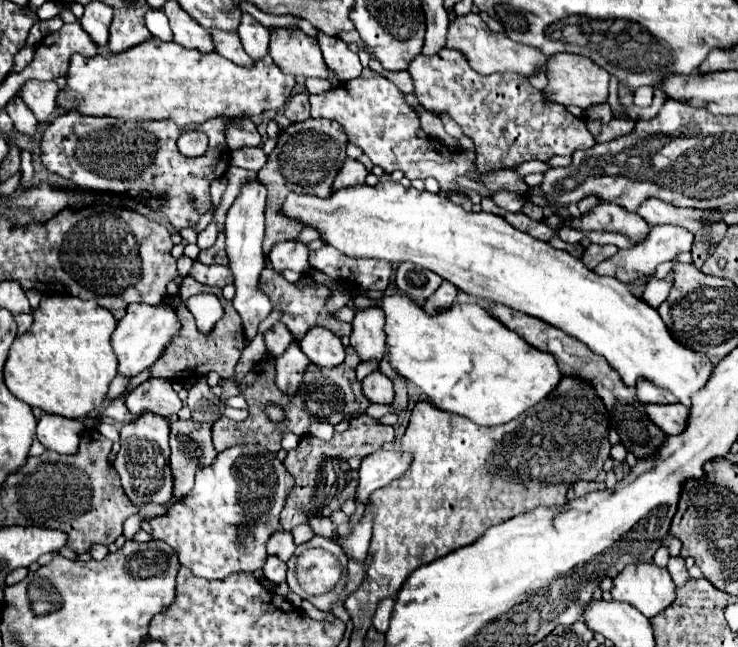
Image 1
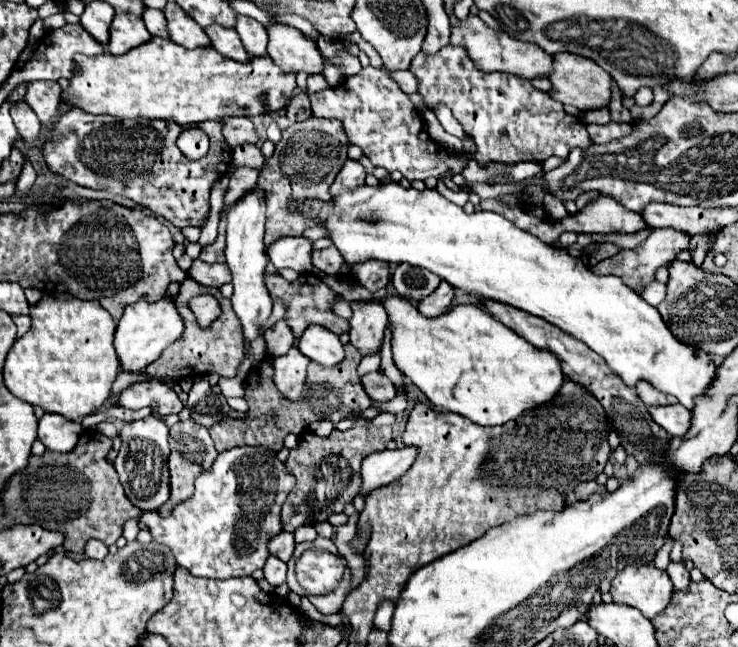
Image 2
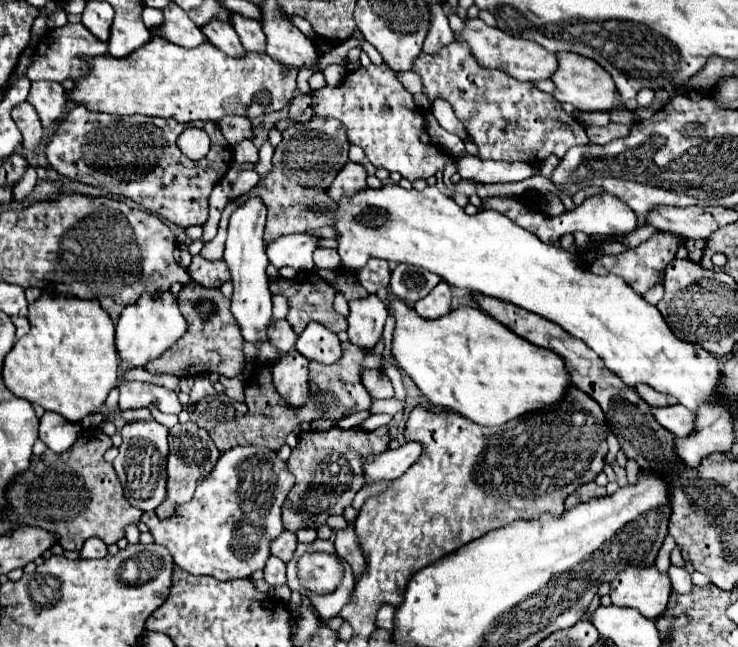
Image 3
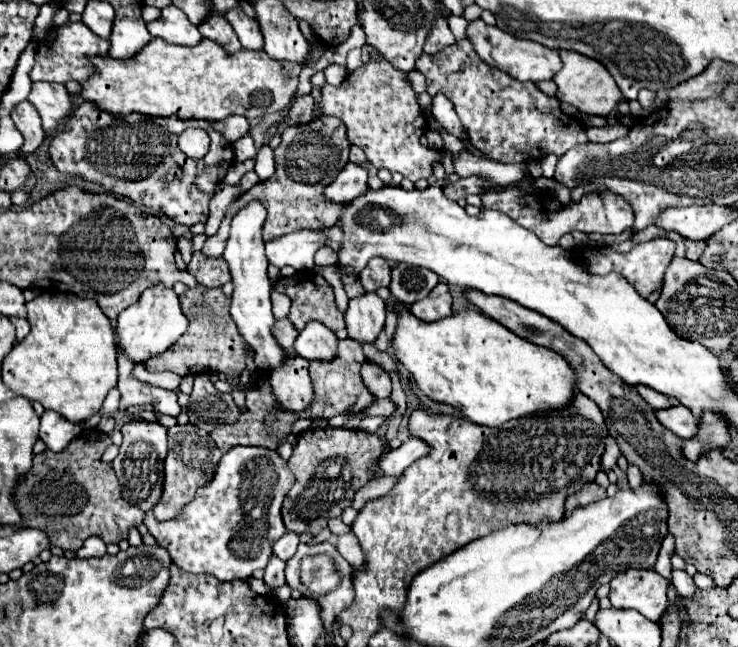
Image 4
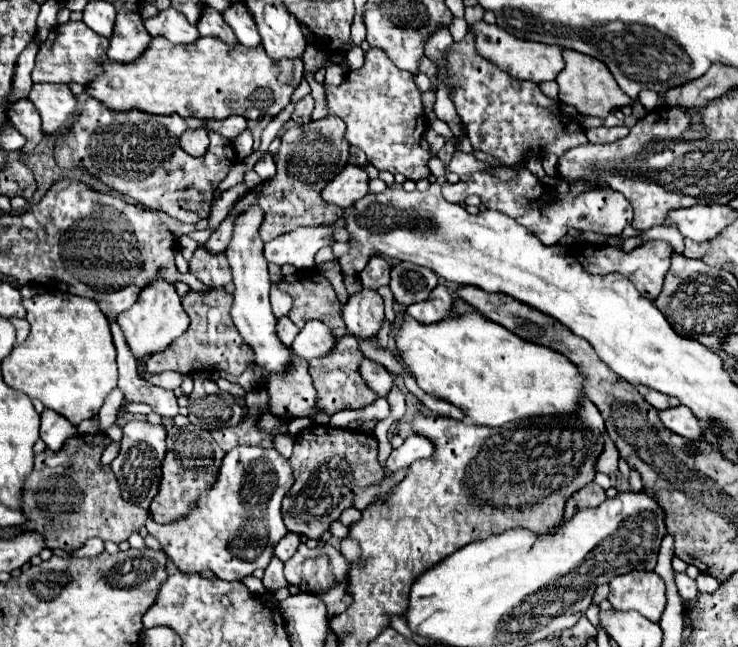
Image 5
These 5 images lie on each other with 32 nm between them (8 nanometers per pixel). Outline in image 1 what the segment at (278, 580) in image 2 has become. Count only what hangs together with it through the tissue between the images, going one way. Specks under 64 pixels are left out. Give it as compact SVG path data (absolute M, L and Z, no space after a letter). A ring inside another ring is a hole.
M268 556L262 570L264 570L264 578L270 580L272 584L276 584L276 586L286 580L286 562L282 562L276 556Z

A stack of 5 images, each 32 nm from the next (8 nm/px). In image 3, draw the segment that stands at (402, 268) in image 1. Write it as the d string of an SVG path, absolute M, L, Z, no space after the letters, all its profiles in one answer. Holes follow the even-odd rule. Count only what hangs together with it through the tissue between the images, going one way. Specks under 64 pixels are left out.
M398 264L392 270L392 282L390 282L390 290L392 294L406 302L406 304L414 304L418 300L422 300L424 296L430 294L430 290L440 282L440 276L424 270L424 268L416 268L416 266L408 266L408 264Z

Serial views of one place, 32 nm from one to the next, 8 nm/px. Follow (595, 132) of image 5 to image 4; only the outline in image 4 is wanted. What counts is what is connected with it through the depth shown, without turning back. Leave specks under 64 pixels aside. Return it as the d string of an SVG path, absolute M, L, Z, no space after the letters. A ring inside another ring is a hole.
M616 124L616 126L604 126L604 128L588 128L586 134L588 134L588 140L590 140L590 142L606 144L606 142L624 138L624 136L628 134L628 126Z

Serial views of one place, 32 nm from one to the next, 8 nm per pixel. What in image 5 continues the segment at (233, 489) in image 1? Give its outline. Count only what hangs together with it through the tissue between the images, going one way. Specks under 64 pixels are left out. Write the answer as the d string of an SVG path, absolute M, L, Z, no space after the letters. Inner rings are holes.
M238 446L224 456L216 484L210 490L202 492L198 506L192 508L192 512L186 518L172 524L156 524L152 518L148 518L146 530L162 544L168 558L182 572L200 572L208 568L220 580L242 580L244 576L250 576L256 568L264 570L274 556L274 546L282 536L286 536L288 530L282 522L280 504L282 498L288 494L292 482L294 476L288 458L284 458L278 452L264 452L264 448Z

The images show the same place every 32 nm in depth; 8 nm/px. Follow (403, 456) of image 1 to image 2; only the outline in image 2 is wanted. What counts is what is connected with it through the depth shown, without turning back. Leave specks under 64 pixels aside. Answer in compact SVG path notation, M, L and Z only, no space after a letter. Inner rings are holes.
M404 446L398 450L382 450L366 456L362 462L362 490L370 492L374 488L386 486L400 478L416 460L418 452L414 446Z

